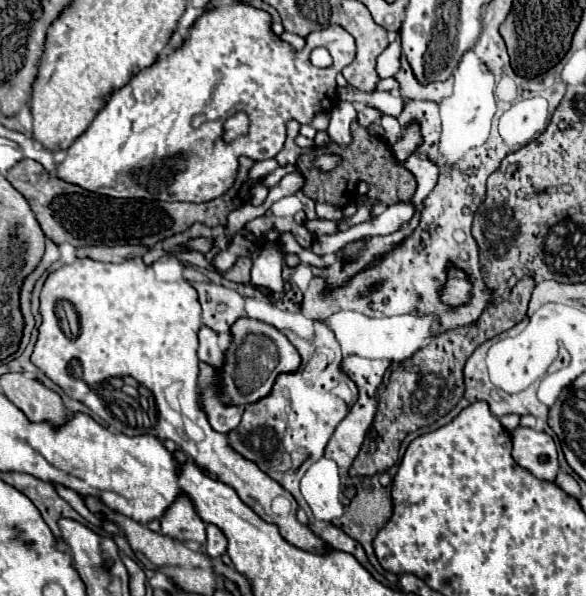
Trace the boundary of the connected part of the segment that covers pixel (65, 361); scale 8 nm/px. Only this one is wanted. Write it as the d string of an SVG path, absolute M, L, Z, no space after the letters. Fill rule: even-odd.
M135 257L123 263L101 263L93 259L75 259L71 265L63 265L43 285L41 291L41 315L43 325L39 329L39 339L31 361L37 369L41 369L55 385L59 385L71 399L87 405L97 417L101 417L109 429L125 433L129 437L135 435L153 435L157 439L175 441L199 467L215 473L225 485L233 487L241 501L247 503L261 519L279 527L285 541L291 545L311 551L325 553L329 545L317 537L307 523L297 519L299 505L289 491L285 491L277 481L269 475L261 473L257 465L237 457L229 445L225 445L225 435L213 431L205 413L199 407L197 399L197 375L199 375L199 359L197 359L197 333L201 329L201 305L197 301L197 291L189 281L165 283L155 277L153 267L145 265L143 259ZM61 301L73 303L79 313L79 337L75 341L67 339L59 327L59 319L55 315L55 305ZM275 497L285 497L291 501L291 511L281 517L271 511L271 503Z

